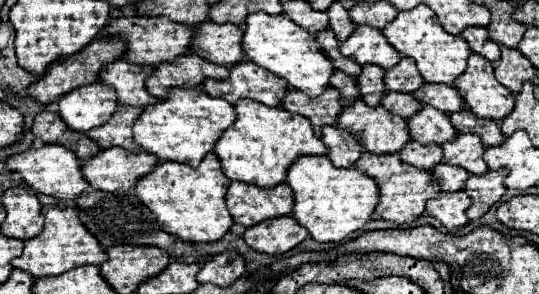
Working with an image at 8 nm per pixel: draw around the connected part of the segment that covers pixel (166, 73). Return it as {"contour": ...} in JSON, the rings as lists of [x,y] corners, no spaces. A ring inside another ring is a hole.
{"contour":[[[186,53],[178,55],[174,61],[156,65],[152,75],[146,79],[146,87],[150,95],[164,99],[168,87],[196,87],[208,77],[226,79],[228,73],[230,71],[224,65],[214,65],[194,53]]]}

